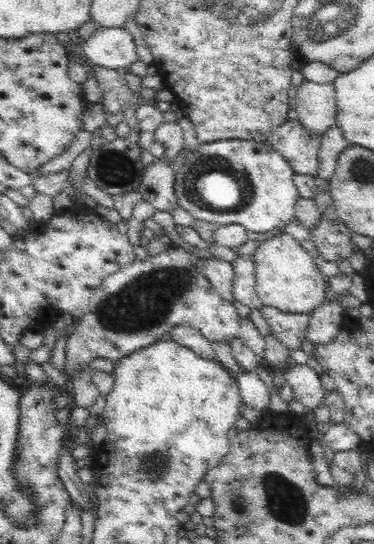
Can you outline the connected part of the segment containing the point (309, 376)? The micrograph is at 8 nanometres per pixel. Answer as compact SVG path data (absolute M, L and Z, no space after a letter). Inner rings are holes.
M295 364L285 371L285 382L288 383L295 398L306 409L316 408L324 400L321 376L308 365Z

